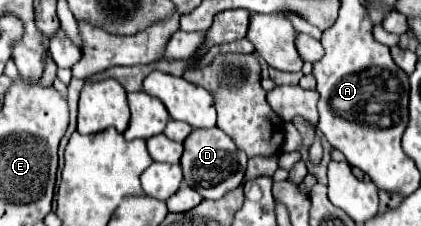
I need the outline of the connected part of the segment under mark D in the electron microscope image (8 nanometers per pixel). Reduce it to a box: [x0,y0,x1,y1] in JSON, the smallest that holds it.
[181,127,247,199]

